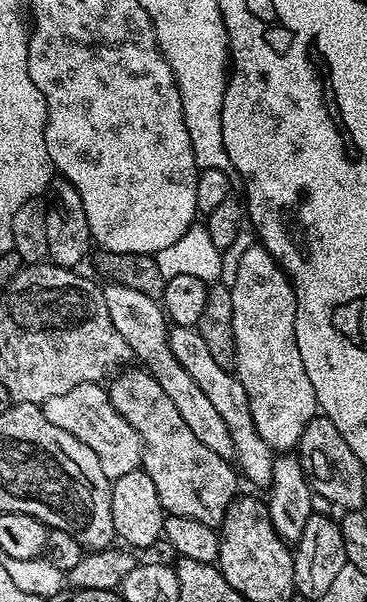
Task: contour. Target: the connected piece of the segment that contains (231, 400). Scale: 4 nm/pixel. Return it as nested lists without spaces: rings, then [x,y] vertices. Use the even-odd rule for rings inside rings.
[[[174,326],[171,329],[171,346],[182,366],[200,384],[200,388],[204,388],[208,400],[216,404],[216,412],[224,416],[224,424],[228,424],[230,435],[234,438],[236,466],[244,475],[245,481],[247,478],[254,486],[269,487],[272,480],[272,464],[276,454],[254,426],[248,404],[248,392],[244,392],[244,384],[240,384],[240,380],[212,356],[211,348],[208,347],[201,331],[188,326]]]

